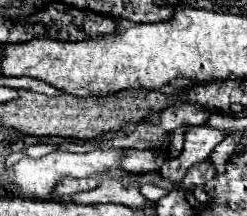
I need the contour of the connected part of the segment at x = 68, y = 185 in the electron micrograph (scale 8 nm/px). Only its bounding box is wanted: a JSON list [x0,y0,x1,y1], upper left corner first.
[55,178,97,198]

